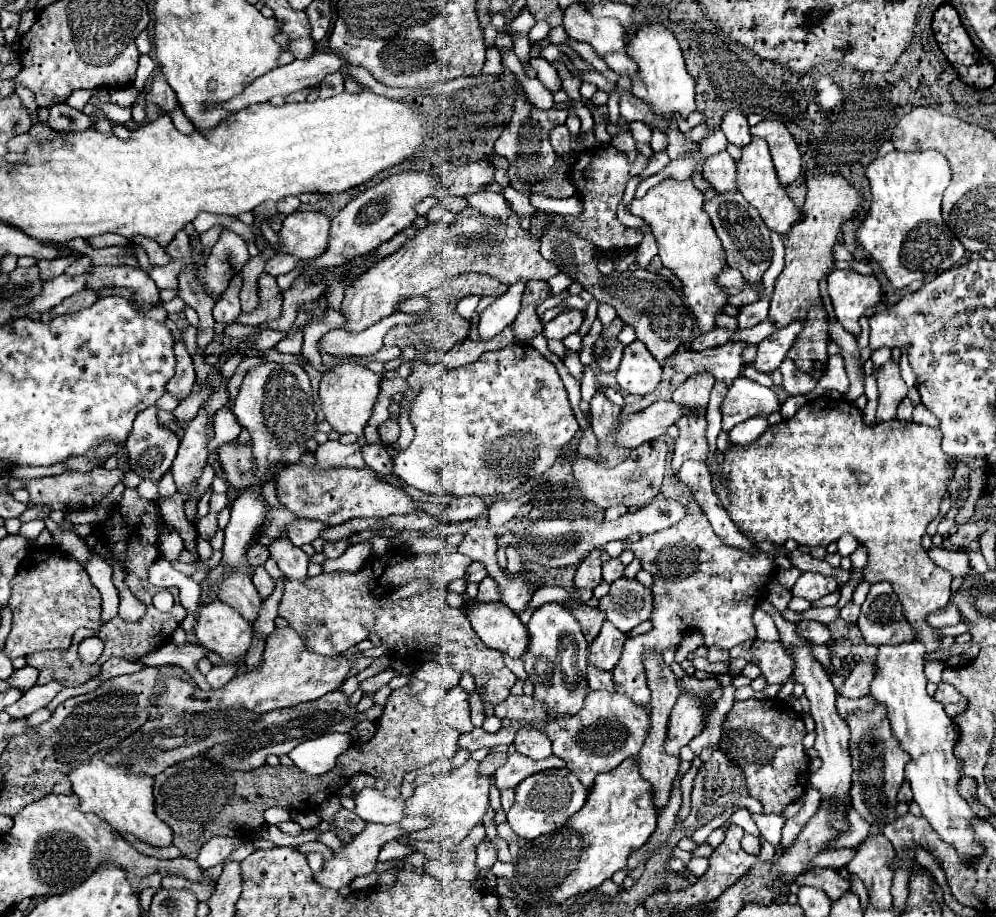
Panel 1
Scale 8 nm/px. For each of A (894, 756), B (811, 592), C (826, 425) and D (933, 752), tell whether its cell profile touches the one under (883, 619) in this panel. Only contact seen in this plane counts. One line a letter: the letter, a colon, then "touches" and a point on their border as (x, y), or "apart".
A: apart
B: apart
C: touches (900, 605)
D: touches (898, 643)

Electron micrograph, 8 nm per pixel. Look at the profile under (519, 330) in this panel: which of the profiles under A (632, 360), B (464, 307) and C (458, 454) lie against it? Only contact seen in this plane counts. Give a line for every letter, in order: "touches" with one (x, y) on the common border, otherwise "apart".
A: apart
B: apart
C: touches (522, 342)

